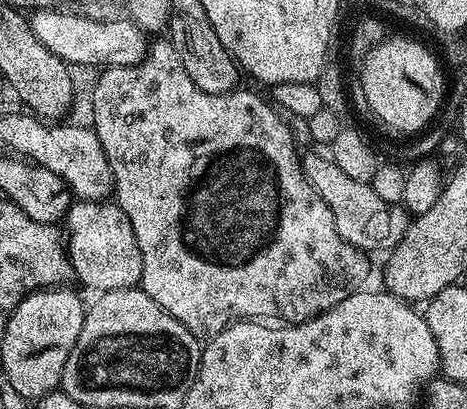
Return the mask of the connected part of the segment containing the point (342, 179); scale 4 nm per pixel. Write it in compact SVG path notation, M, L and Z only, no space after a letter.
M306 156L303 161L307 179L324 198L336 218L337 229L340 234L367 254L373 252L389 253L404 238L412 216L402 204L389 204L372 190L372 186L364 182L356 182L334 164L333 159L322 156Z

